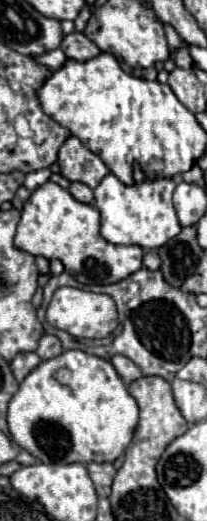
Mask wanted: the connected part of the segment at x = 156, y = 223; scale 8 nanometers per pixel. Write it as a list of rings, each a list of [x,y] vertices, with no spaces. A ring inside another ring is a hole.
[[[107,174],[99,182],[99,186],[95,188],[95,208],[101,214],[101,236],[107,242],[113,242],[113,244],[137,244],[141,248],[159,248],[159,246],[163,246],[167,240],[177,236],[179,230],[181,230],[181,224],[177,220],[177,214],[175,214],[175,208],[173,208],[173,202],[171,202],[171,194],[173,194],[175,186],[177,186],[177,182],[173,178],[149,180],[145,176],[135,178],[135,182],[131,186],[127,186],[117,176]]]

